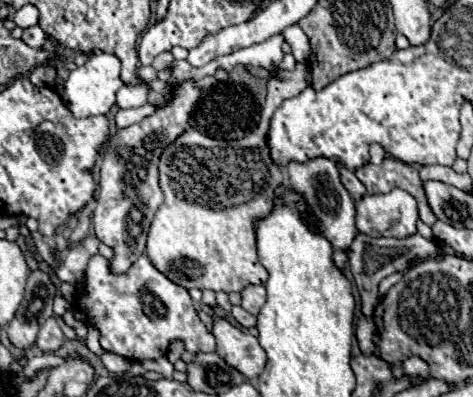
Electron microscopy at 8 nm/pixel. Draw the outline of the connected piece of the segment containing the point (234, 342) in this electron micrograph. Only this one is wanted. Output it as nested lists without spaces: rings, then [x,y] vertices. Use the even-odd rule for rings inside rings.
[[[218,319],[212,333],[216,339],[216,353],[248,381],[254,381],[260,371],[264,371],[266,351],[260,347],[254,335],[244,333],[242,329],[230,325],[226,319]]]

